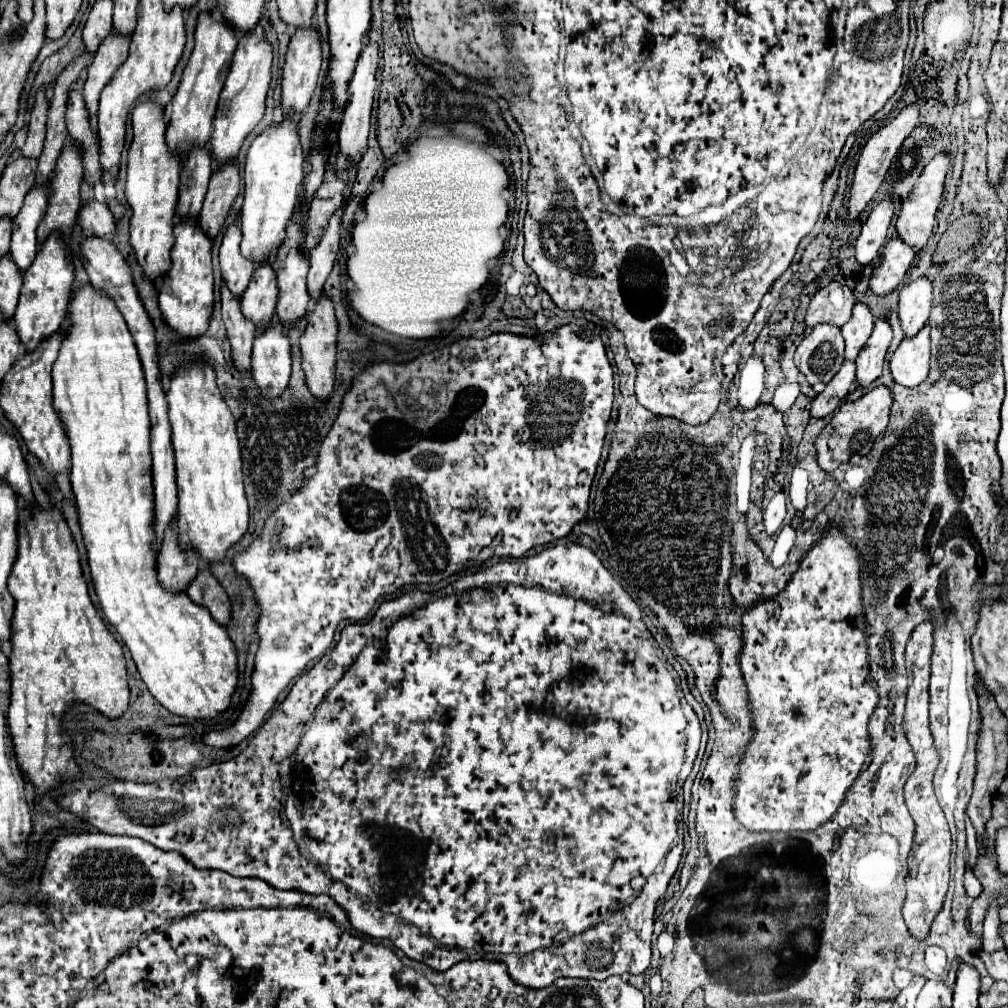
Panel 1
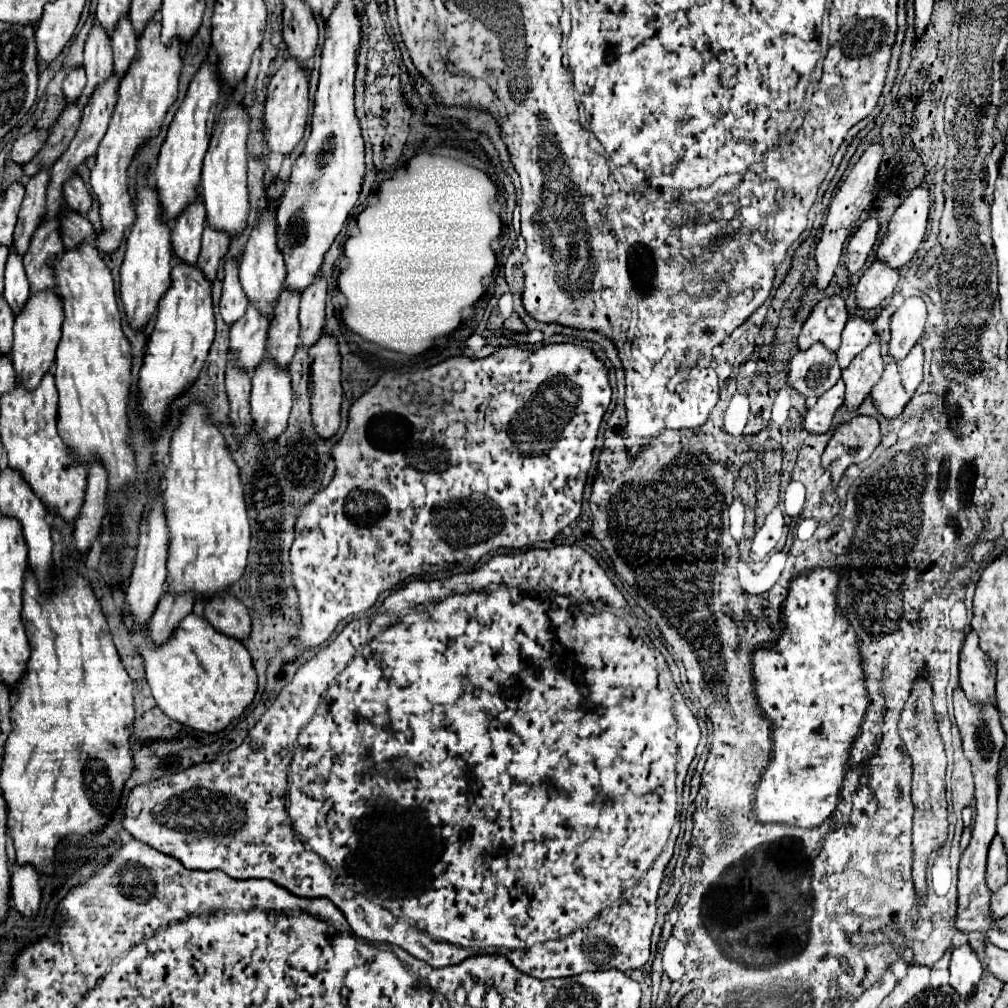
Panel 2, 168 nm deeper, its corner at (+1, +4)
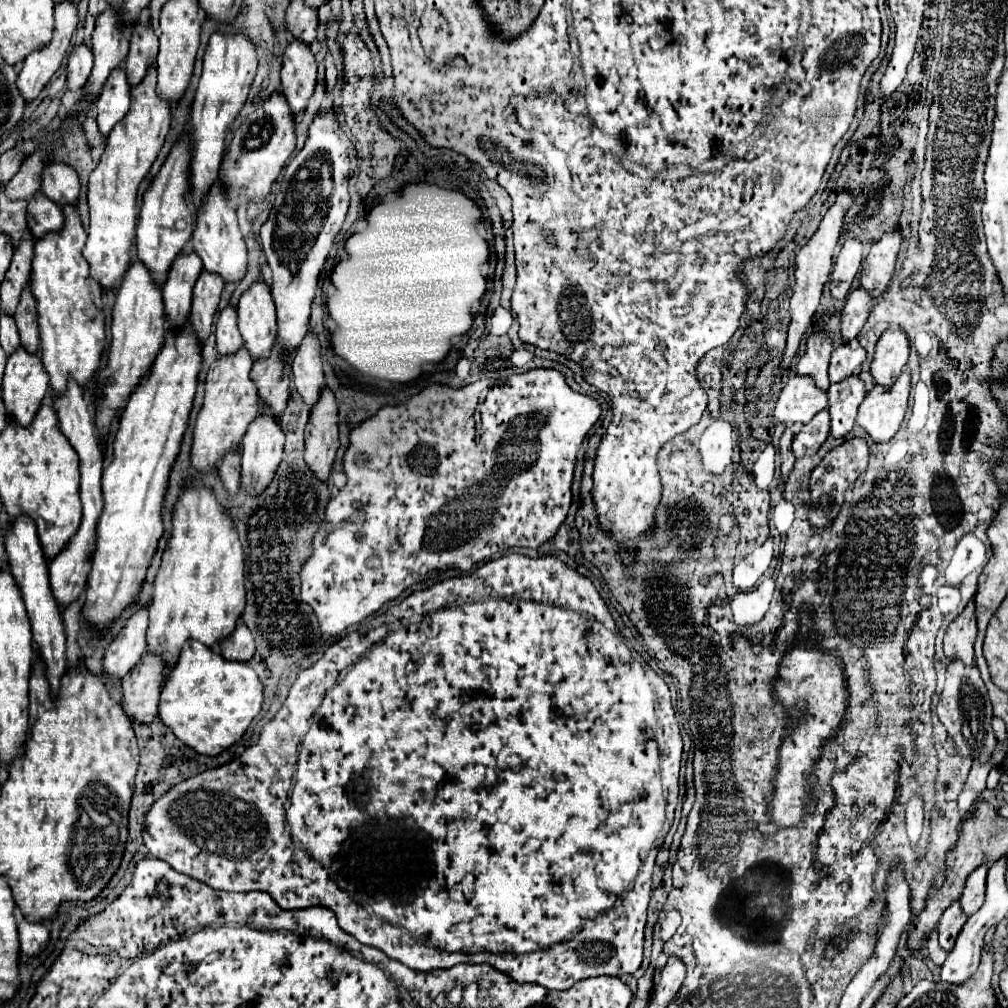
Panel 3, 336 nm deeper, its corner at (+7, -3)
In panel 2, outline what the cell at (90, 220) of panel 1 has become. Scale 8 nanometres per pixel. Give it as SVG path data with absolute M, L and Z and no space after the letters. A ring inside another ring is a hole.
M78 174L72 176L72 178L64 184L64 200L66 200L68 208L80 212L82 216L88 214L88 210L90 210L90 206L92 206L92 196L90 196L90 192L86 190L86 186L84 186L84 182L82 182L82 178L80 178Z

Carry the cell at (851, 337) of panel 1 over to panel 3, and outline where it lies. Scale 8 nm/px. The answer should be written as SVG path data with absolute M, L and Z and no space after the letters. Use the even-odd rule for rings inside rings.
M840 345L832 353L830 361L830 383L838 383L852 375L866 359L866 349L858 345Z

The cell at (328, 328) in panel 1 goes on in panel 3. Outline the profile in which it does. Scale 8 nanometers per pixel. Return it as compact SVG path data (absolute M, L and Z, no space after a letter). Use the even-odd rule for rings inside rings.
M322 389L322 399L312 407L310 419L306 425L306 453L304 459L308 467L320 477L326 479L334 455L338 451L338 405L332 389Z

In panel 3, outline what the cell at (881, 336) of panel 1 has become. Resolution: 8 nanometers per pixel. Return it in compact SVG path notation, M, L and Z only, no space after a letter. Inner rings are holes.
M850 375L848 379L830 385L828 389L828 409L832 417L830 433L840 439L844 437L856 423L856 411L866 395L864 381L860 375Z

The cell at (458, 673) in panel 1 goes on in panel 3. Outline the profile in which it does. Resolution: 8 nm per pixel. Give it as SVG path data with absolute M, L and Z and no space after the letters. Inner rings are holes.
M508 553L484 563L472 573L472 577L474 583L470 583L470 591L462 595L462 607L450 605L456 603L466 577L446 579L430 589L412 593L400 605L386 609L386 613L378 615L376 627L372 627L366 637L352 631L330 645L320 661L300 671L282 709L270 723L264 725L252 747L222 767L208 769L170 787L158 801L152 803L144 817L144 845L152 857L166 861L178 873L194 877L212 889L266 891L282 909L304 909L312 905L328 907L336 913L338 925L362 945L376 947L414 971L450 969L458 963L488 963L508 973L518 983L536 983L556 991L570 989L576 981L588 977L620 977L624 973L634 973L642 963L646 915L652 891L650 874L653 874L662 840L669 832L664 827L666 803L678 801L684 743L676 723L669 687L660 677L658 683L648 683L642 663L626 645L624 635L618 631L592 581L568 567L564 561L552 555L532 559L526 555ZM564 607L572 611L566 611ZM576 611L588 615L578 615ZM590 615L594 619L590 619ZM340 671L342 675L338 675ZM658 747L662 751L662 759ZM294 761L296 783L286 817L284 803L292 787ZM290 835L294 835L306 851L300 849ZM250 839L258 839L252 849ZM314 859L318 863L314 863ZM334 887L346 893L334 893Z

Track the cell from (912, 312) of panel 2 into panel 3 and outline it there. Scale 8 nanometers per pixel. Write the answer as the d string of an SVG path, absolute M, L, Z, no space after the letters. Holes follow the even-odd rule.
M902 327L898 329L886 329L876 343L876 353L870 365L870 371L874 375L874 381L878 385L890 387L902 373L906 361L908 361L910 345L908 335Z

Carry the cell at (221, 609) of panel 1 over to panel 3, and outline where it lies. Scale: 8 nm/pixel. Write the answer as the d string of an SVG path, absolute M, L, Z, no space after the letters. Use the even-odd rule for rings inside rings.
M238 623L236 631L232 631L226 639L220 641L220 651L224 659L232 661L248 661L254 655L254 649L254 639L244 623Z

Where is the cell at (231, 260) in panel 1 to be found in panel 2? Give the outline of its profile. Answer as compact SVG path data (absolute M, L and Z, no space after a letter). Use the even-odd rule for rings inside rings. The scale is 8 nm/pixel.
M236 260L226 262L226 276L224 276L224 290L220 298L220 314L228 326L238 322L248 308L248 300L244 300L244 290L240 288L238 280L238 266Z

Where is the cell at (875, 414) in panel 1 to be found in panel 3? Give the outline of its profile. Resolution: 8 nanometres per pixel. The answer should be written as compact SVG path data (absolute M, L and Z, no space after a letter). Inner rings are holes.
M854 437L844 441L842 445L830 449L826 457L820 461L820 465L812 471L810 477L810 523L814 527L826 527L840 511L840 505L844 501L844 491L848 489L850 483L858 479L858 475L866 469L868 465L868 443L862 437Z

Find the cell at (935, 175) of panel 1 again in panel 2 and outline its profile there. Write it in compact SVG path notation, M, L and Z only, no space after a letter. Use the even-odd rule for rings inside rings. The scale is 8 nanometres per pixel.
M920 184L918 188L914 188L914 192L904 200L904 204L894 212L888 230L876 250L876 260L884 262L886 266L898 270L904 264L910 262L910 258L916 254L916 250L920 248L924 234L926 234L926 224L928 224L928 212L930 212L930 186Z

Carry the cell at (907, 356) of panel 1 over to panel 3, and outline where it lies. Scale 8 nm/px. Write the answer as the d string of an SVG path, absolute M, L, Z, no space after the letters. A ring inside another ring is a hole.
M904 371L892 387L874 385L874 389L866 393L866 399L858 409L856 423L864 427L876 443L890 441L900 429L900 423L904 419L908 391L910 391L908 371Z

